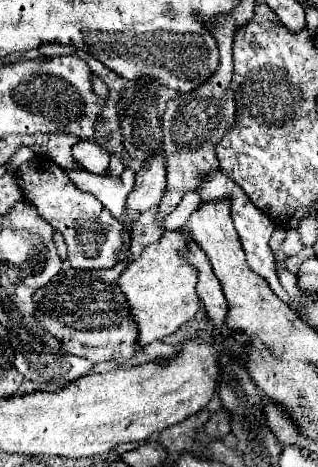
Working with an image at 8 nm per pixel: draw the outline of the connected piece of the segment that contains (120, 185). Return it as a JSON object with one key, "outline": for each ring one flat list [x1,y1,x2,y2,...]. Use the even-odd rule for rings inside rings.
{"outline":[[124,169,120,177,114,175,102,177,102,175,92,175,88,171,68,171,68,177,80,189,96,195,116,219,122,219,122,215,126,215,126,199,134,187,132,169]]}

